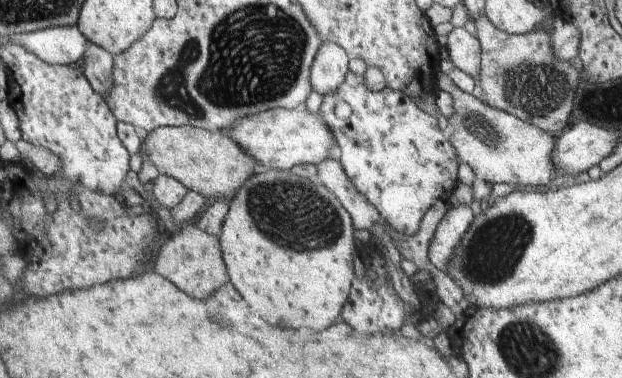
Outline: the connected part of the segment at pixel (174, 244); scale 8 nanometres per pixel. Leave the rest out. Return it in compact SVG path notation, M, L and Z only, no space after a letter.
M185 223L179 233L165 237L159 250L156 272L162 274L166 279L174 282L182 291L190 297L206 299L218 292L218 289L231 282L228 275L224 257L222 257L222 245L218 236L206 233L196 223Z

